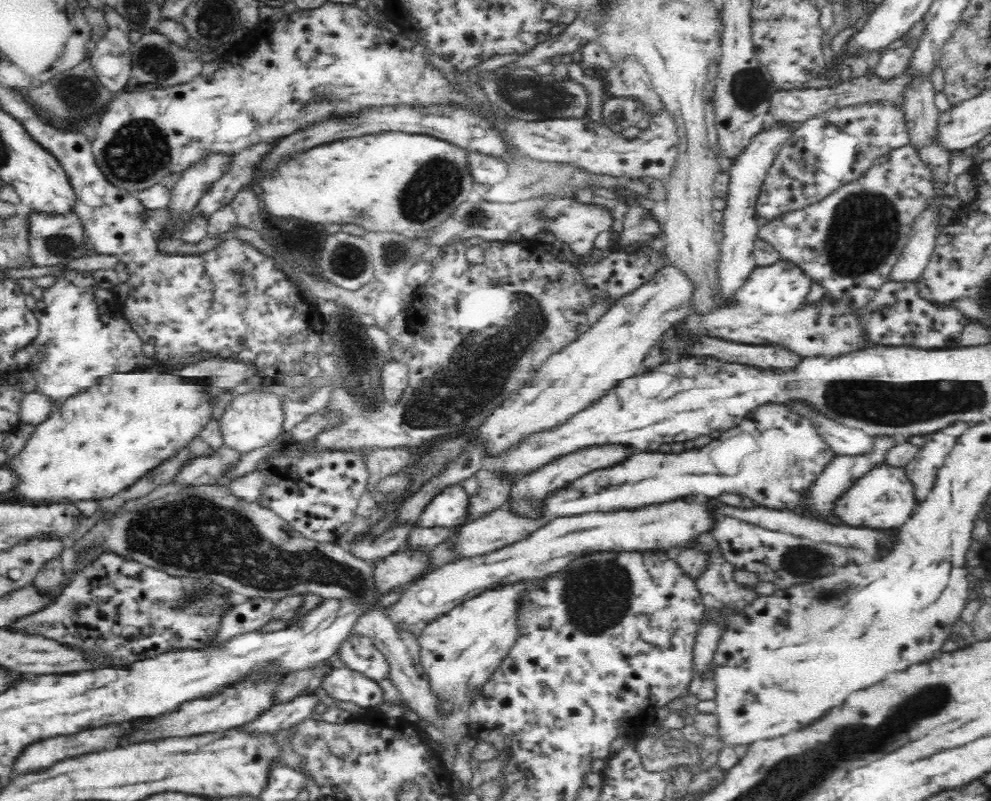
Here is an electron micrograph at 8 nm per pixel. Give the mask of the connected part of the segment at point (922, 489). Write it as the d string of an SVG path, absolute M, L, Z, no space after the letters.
M953 421L919 440L916 456L905 467L908 477L914 483L918 501L932 488L932 480L936 479L937 471L943 464L942 458L948 454L948 448L952 448L965 424L964 421Z

